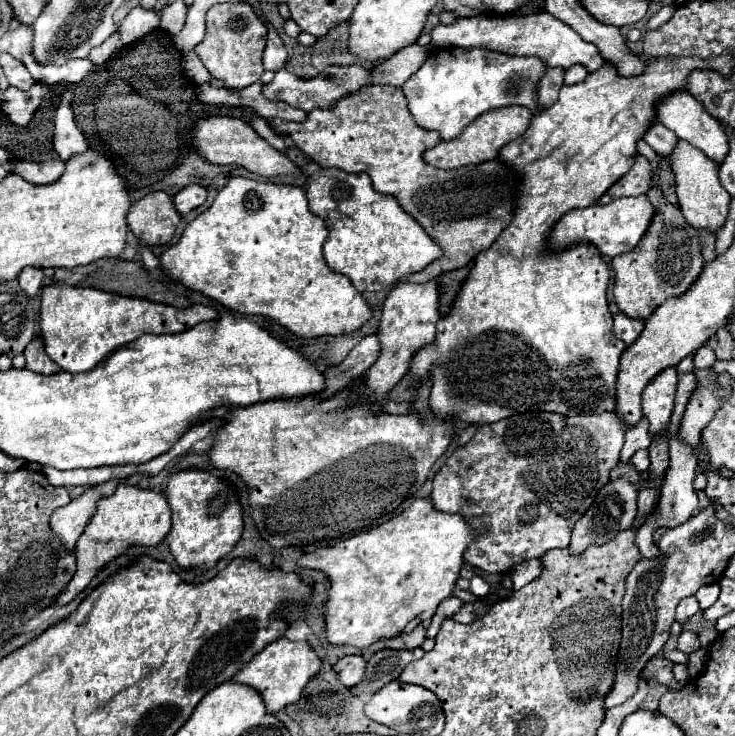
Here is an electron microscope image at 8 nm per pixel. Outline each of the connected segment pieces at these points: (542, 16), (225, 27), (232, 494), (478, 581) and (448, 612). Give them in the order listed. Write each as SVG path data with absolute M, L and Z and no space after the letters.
M538 11L530 15L496 15L482 13L478 17L456 19L450 25L438 25L432 31L432 47L488 47L494 51L504 51L510 55L536 55L548 63L548 67L568 69L576 63L584 65L590 73L598 71L604 63L598 49L584 41L576 31L572 31L566 23L558 21L548 11Z
M220 3L206 13L206 37L194 49L212 77L222 79L232 89L242 89L259 81L264 73L262 55L266 47L266 27L248 3Z
M180 471L168 479L166 501L172 511L172 529L166 537L170 553L182 569L206 571L226 557L242 535L242 507L234 487L208 471Z
M474 575L472 577L472 581L470 581L470 589L468 589L474 597L478 597L478 599L484 599L486 595L488 595L488 591L490 591L490 585L482 579L482 577L478 577L478 575Z
M452 595L452 597L444 599L444 601L440 603L440 607L438 607L436 615L432 617L432 623L430 623L430 627L428 627L428 637L436 637L436 635L438 635L438 631L440 631L442 621L444 621L444 619L454 617L454 615L460 611L460 607L462 607L462 601L460 601L458 597L454 597L454 595Z

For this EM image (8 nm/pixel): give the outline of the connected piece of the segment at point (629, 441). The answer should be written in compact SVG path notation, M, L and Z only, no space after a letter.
M642 419L636 427L630 427L626 431L626 443L622 447L620 461L628 463L638 449L648 449L650 443L652 443L652 439L650 439L650 431L648 431L648 423L646 423L646 419Z

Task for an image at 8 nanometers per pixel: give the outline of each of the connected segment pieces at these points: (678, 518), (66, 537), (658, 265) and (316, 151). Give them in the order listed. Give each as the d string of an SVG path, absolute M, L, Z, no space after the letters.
M678 431L672 435L672 439L668 441L670 443L670 467L666 471L666 477L664 477L664 485L662 485L662 497L660 497L660 503L658 503L658 511L654 515L654 519L650 519L646 523L646 527L640 527L638 529L638 535L636 535L636 547L638 551L652 559L656 555L656 545L654 545L654 529L668 529L668 527L678 527L682 525L684 521L688 521L696 507L698 507L698 497L696 497L696 491L692 487L694 483L694 475L696 475L696 459L694 459L694 447L690 447L688 443L684 443L680 437L678 437Z
M134 473L122 479L110 479L94 487L88 487L78 499L70 501L66 507L60 507L52 513L52 519L50 519L52 531L62 539L62 543L66 543L66 549L74 549L78 537L84 533L86 525L90 523L94 515L98 499L112 495L120 483L138 485L144 477L150 477L150 473Z
M654 183L646 195L650 195L650 201L658 207L654 215L654 223L650 225L650 231L646 231L638 247L612 259L612 267L616 273L614 277L616 305L624 315L632 319L642 319L642 321L646 321L654 313L654 309L660 307L666 299L684 295L700 277L704 267L698 231L688 227L680 209L668 203L664 199L664 193Z
M368 85L346 95L330 109L312 109L302 123L282 119L266 119L266 123L278 133L288 135L320 167L368 173L372 187L382 195L394 195L402 209L442 247L444 253L440 259L400 281L426 283L442 273L468 265L496 241L512 219L512 199L518 185L514 173L498 159L450 171L430 167L422 155L442 140L436 131L420 129L414 123L400 87Z

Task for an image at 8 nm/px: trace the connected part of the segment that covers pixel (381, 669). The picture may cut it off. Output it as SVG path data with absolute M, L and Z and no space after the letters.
M418 647L414 651L392 651L392 649L384 649L374 653L368 659L366 665L366 673L362 677L362 683L358 683L356 687L352 687L352 695L360 695L360 693L376 693L380 691L386 683L394 681L400 677L402 669L416 661L422 659L424 651Z

